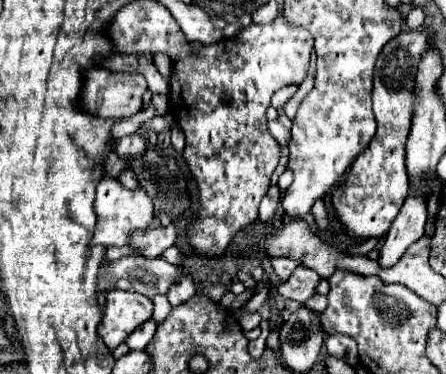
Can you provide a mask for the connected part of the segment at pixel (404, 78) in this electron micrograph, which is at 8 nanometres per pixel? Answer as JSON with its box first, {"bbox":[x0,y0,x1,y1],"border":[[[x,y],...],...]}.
{"bbox":[332,31,430,239],"border":[[[404,31],[392,39],[378,55],[374,69],[374,117],[378,123],[376,135],[370,145],[356,157],[350,167],[346,183],[332,195],[332,207],[336,221],[354,239],[370,239],[386,235],[400,205],[408,193],[410,181],[406,171],[406,137],[410,131],[412,109],[414,109],[414,87],[416,71],[422,53],[430,47],[430,39],[424,31]]]}

